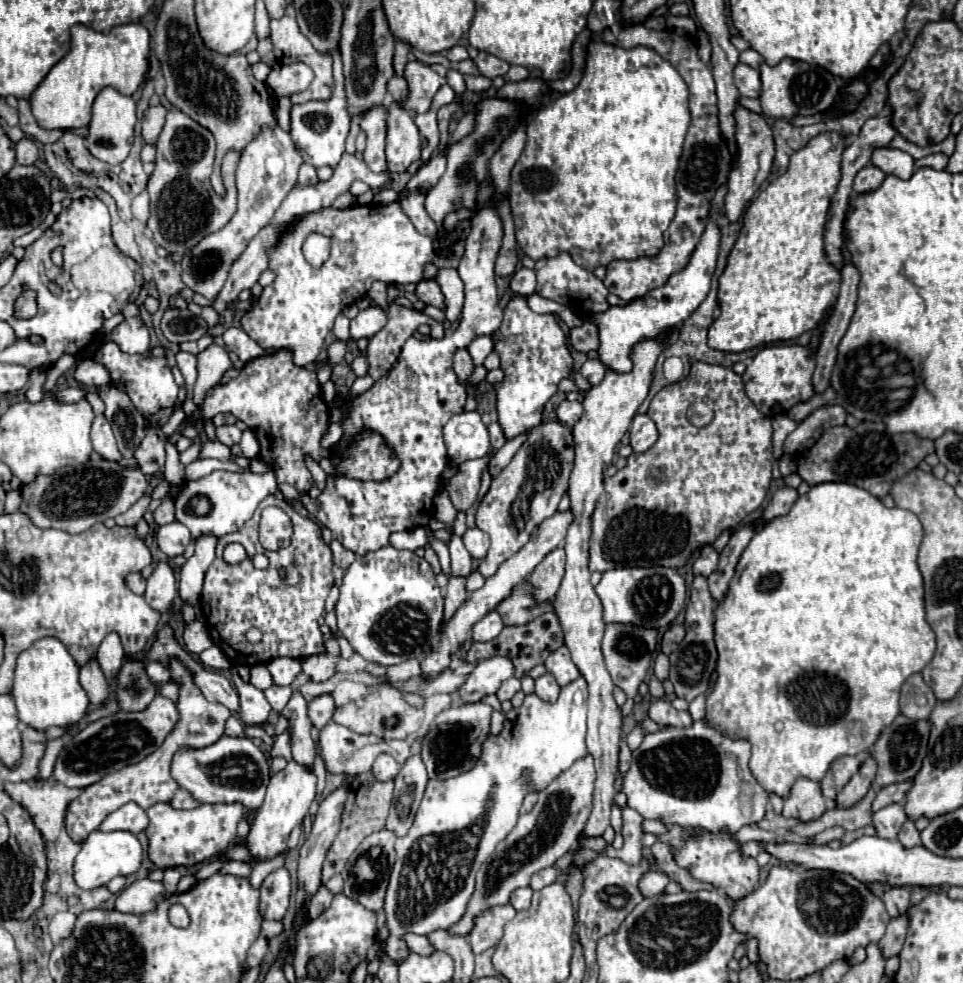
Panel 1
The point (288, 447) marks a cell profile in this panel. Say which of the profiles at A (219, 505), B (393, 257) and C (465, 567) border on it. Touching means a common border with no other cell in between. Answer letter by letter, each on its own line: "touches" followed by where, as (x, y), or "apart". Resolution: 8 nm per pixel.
A: touches (275, 476)
B: touches (293, 357)
C: apart

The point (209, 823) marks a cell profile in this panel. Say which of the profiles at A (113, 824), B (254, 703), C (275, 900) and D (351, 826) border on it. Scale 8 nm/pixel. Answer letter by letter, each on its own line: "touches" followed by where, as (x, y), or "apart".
A: touches (149, 819)
B: apart
C: apart
D: apart

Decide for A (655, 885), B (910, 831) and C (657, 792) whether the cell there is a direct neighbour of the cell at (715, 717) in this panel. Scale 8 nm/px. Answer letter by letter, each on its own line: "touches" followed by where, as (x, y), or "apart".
A: apart
B: apart
C: touches (750, 752)

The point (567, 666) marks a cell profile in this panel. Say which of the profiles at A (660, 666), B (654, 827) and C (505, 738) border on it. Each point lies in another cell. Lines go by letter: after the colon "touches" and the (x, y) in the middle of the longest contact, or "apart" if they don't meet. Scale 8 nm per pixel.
A: apart
B: apart
C: touches (571, 682)

